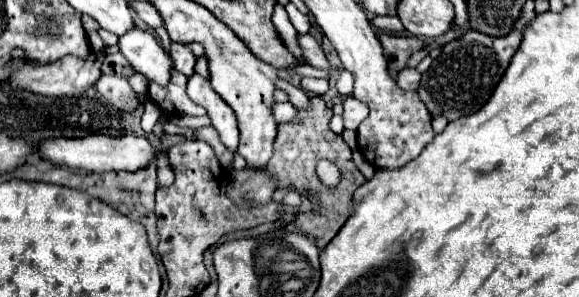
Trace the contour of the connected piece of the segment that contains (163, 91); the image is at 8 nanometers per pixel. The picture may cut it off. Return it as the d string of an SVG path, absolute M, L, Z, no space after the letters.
M172 69L172 79L168 87L160 87L158 83L150 83L148 95L164 113L180 113L180 115L206 115L206 111L188 99L186 95L186 77Z

